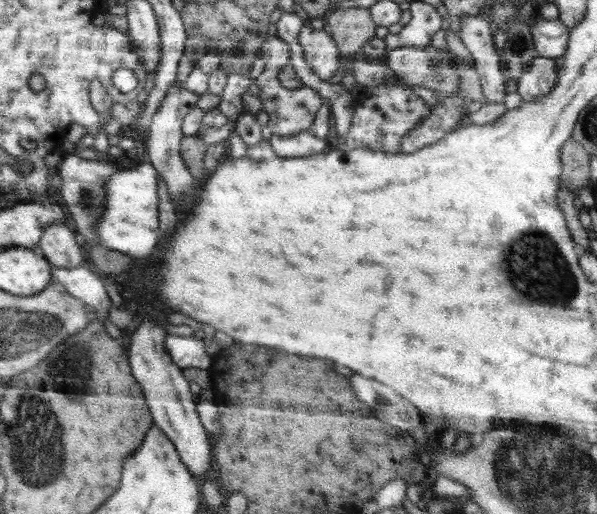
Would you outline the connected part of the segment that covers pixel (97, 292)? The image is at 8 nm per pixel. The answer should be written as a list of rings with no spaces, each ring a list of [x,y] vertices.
[[[80,265],[79,267],[74,268],[58,268],[52,266],[52,282],[65,286],[66,290],[72,296],[82,299],[82,302],[84,302],[86,306],[94,308],[94,311],[97,314],[96,317],[98,317],[97,320],[100,320],[100,322],[102,322],[101,320],[108,319],[108,311],[113,307],[113,305],[110,297],[108,297],[106,289],[104,289],[101,274],[96,273],[92,266]]]

